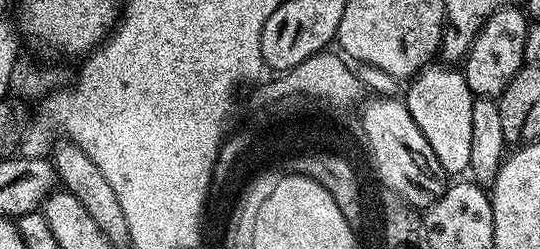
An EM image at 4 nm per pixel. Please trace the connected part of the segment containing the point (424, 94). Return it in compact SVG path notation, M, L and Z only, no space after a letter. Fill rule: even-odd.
M431 64L409 86L410 91L404 94L406 107L420 132L424 132L424 140L432 144L436 160L440 160L447 175L465 175L472 156L472 104L476 97L468 88L465 73L446 64Z

